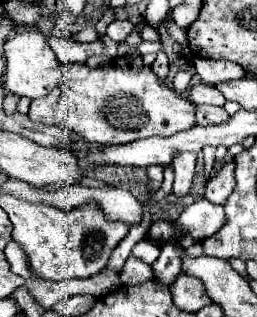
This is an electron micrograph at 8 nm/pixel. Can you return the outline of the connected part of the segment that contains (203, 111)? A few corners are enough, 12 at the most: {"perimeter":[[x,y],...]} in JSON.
{"perimeter":[[197,106],[199,126],[223,124],[231,116],[225,108]]}

